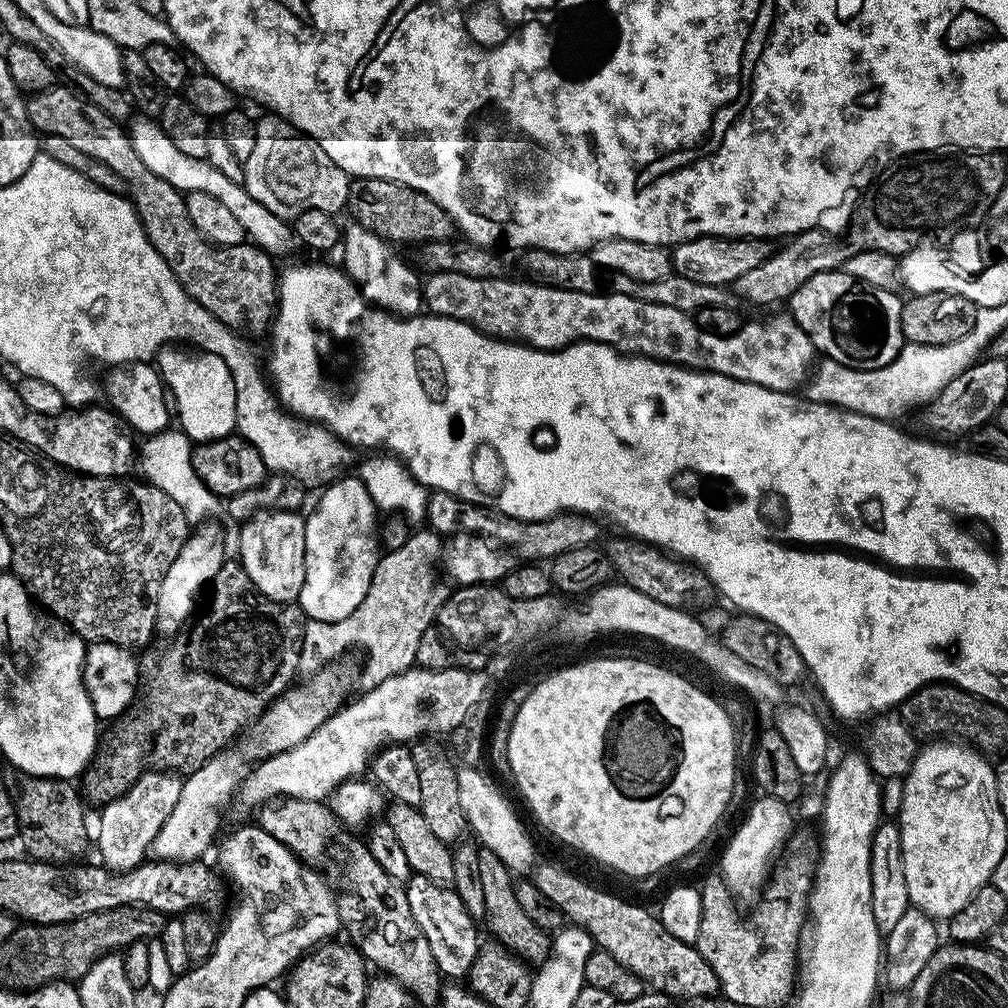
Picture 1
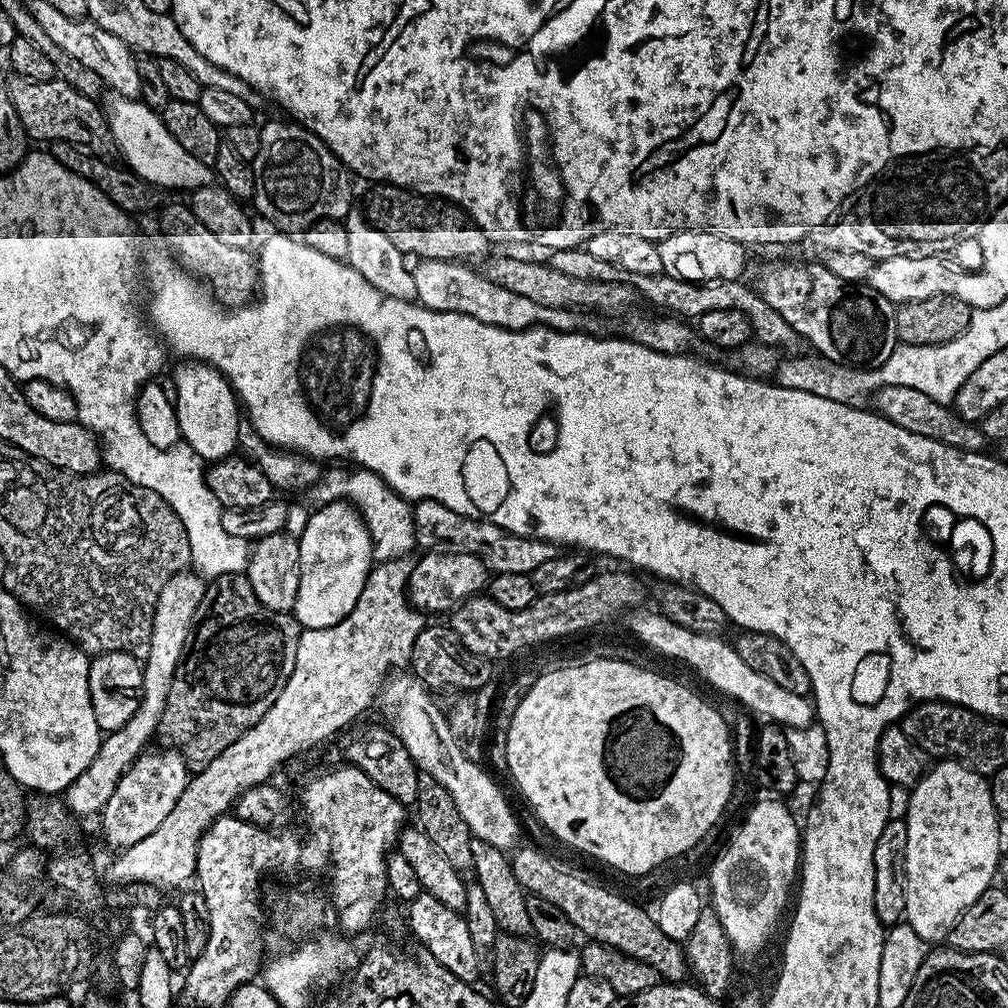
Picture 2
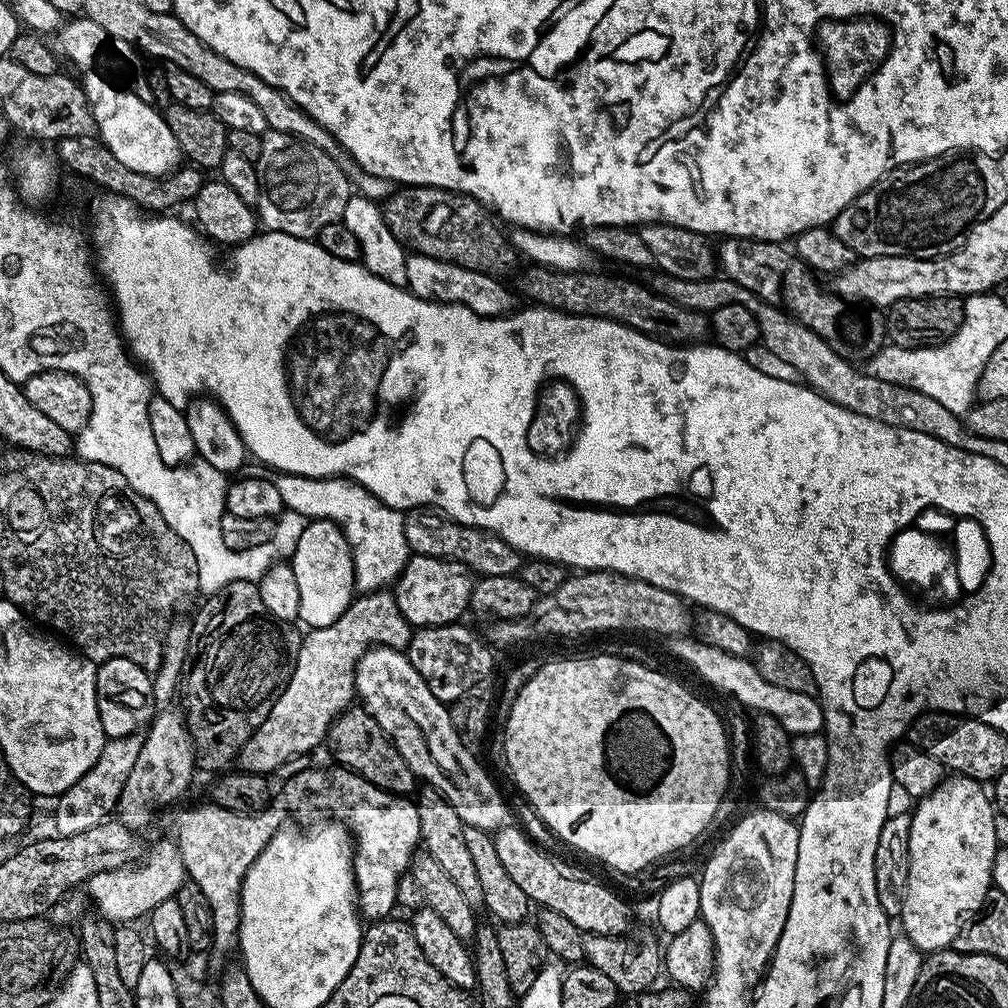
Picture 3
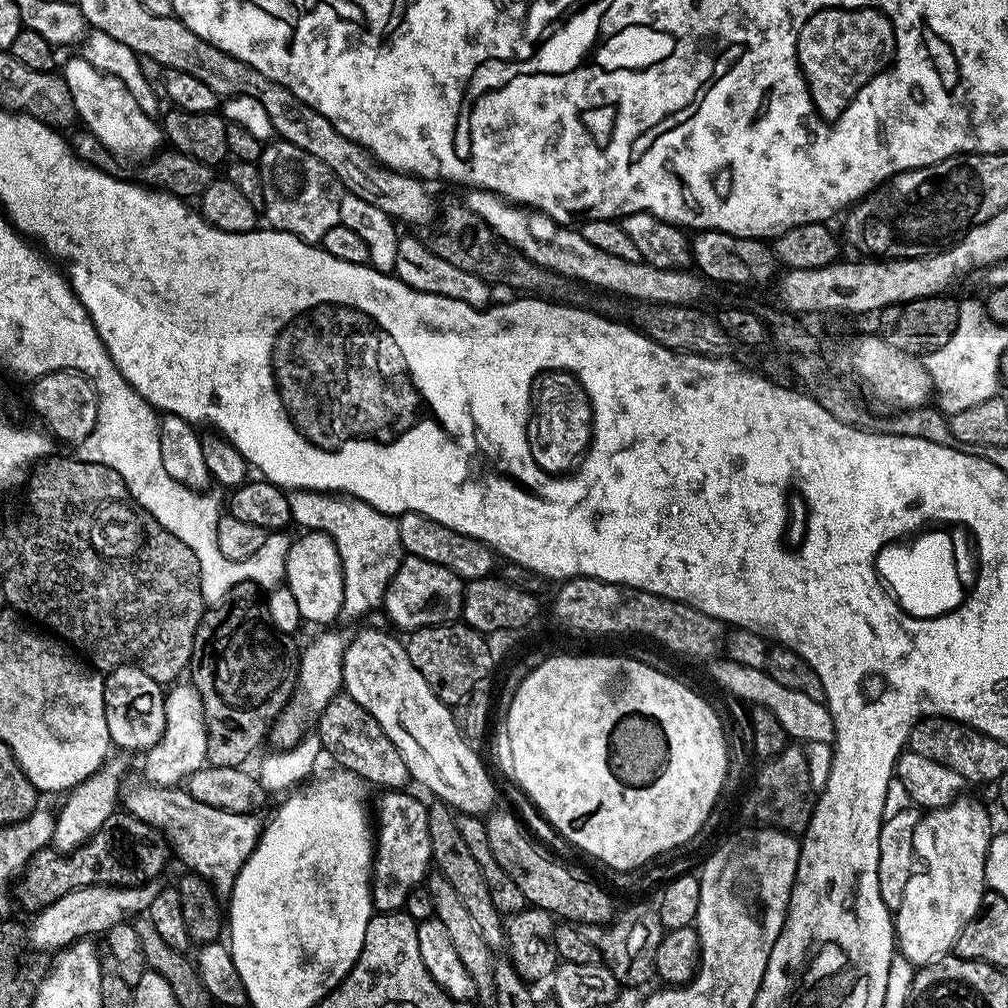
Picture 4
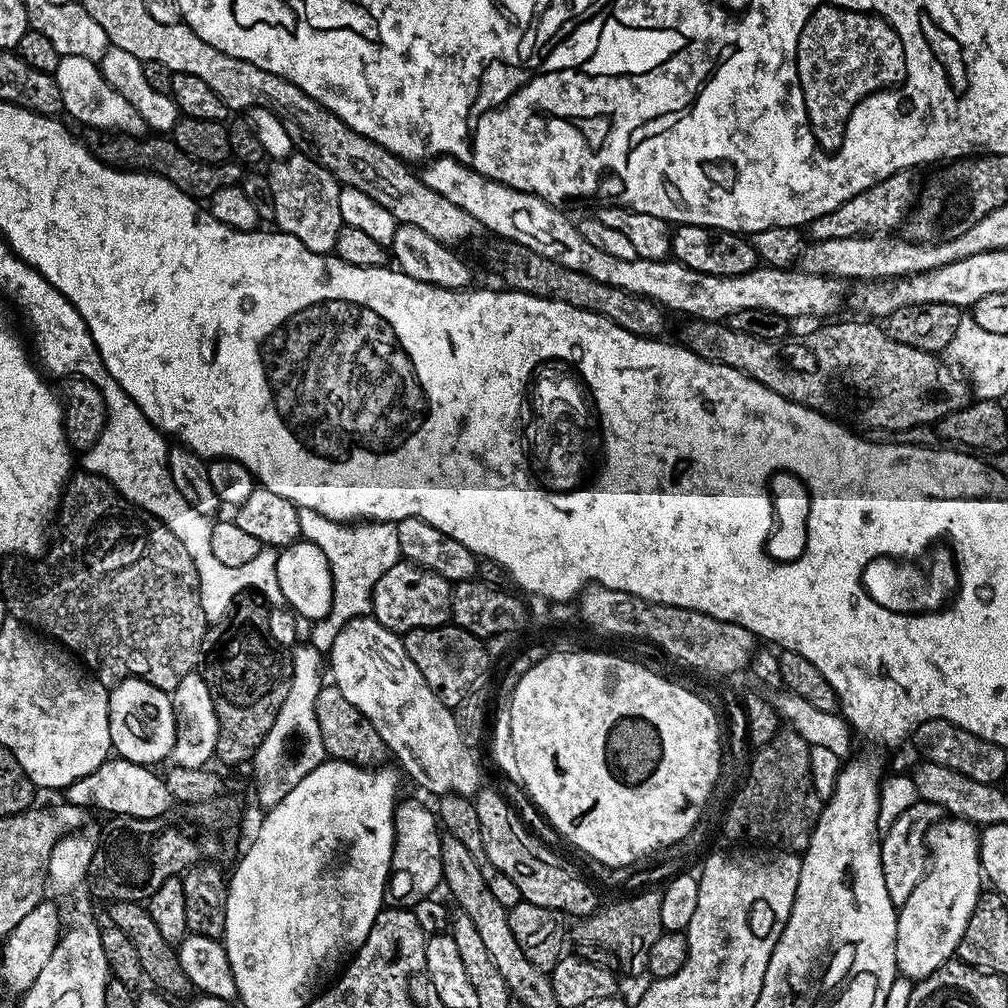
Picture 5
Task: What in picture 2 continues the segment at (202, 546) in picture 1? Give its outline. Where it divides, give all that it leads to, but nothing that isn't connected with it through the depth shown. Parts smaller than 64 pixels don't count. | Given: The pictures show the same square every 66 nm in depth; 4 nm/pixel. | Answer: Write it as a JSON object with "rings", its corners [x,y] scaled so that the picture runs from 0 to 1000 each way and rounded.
{"rings":[[[190,565],[178,567],[175,571],[171,571],[169,577],[165,577],[155,598],[150,643],[141,655],[143,672],[137,704],[133,704],[133,712],[129,712],[125,720],[106,727],[100,733],[97,748],[93,748],[93,756],[89,756],[89,760],[85,760],[85,764],[81,764],[81,768],[77,768],[77,772],[73,772],[73,776],[63,787],[62,793],[71,810],[80,812],[80,810],[91,810],[94,806],[95,809],[102,807],[103,801],[109,796],[109,790],[113,788],[117,776],[125,768],[127,761],[150,739],[147,737],[150,736],[151,730],[153,734],[156,729],[159,713],[167,699],[171,678],[188,642],[196,608],[204,595],[202,578],[204,578],[203,572]]]}

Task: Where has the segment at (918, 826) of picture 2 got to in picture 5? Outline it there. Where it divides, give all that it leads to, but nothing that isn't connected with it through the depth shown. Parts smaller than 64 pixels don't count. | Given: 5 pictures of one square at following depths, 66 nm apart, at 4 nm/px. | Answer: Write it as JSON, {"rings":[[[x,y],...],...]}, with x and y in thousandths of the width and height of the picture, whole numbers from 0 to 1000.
{"rings":[[[935,812],[922,821],[919,836],[923,856],[911,879],[907,879],[907,885],[897,897],[892,898],[889,907],[889,963],[906,974],[917,972],[947,949],[950,935],[958,923],[958,915],[962,915],[962,907],[966,907],[966,899],[974,884],[972,825],[969,818],[961,813]]]}

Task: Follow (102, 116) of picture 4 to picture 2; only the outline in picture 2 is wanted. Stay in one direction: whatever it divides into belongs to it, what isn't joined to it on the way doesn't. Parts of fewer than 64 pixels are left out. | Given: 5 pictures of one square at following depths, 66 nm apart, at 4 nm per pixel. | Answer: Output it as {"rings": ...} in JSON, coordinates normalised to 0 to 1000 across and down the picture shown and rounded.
{"rings":[[[112,94],[110,98],[111,100],[105,103],[110,142],[112,144],[115,142],[116,149],[123,154],[122,162],[139,174],[145,182],[159,188],[164,188],[163,187],[193,188],[211,182],[211,168],[204,161],[192,157],[188,149],[184,149],[178,143],[177,137],[173,137],[173,133],[165,129],[162,114],[158,110],[139,97]]]}

